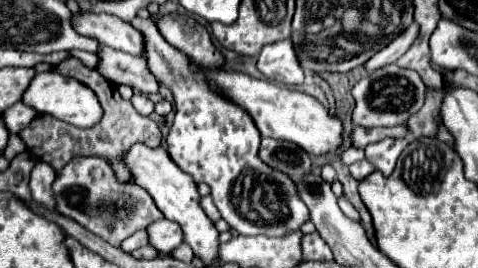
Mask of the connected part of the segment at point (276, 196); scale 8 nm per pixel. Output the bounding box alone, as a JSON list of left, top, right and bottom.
[133,17,309,237]

